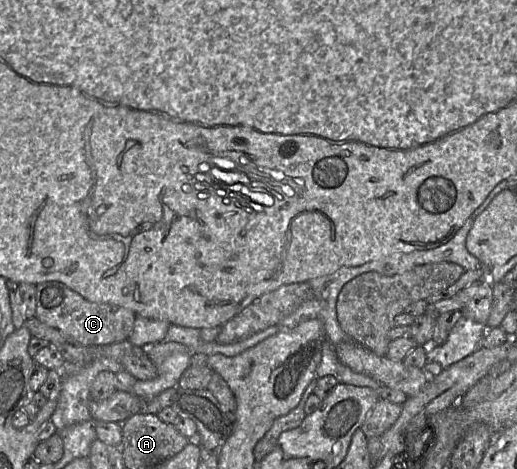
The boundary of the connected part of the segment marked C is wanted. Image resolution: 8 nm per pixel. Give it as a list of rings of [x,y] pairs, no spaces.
[[[60,282],[36,284],[35,317],[84,346],[105,346],[122,342],[130,336],[136,314],[127,308],[90,302]]]

